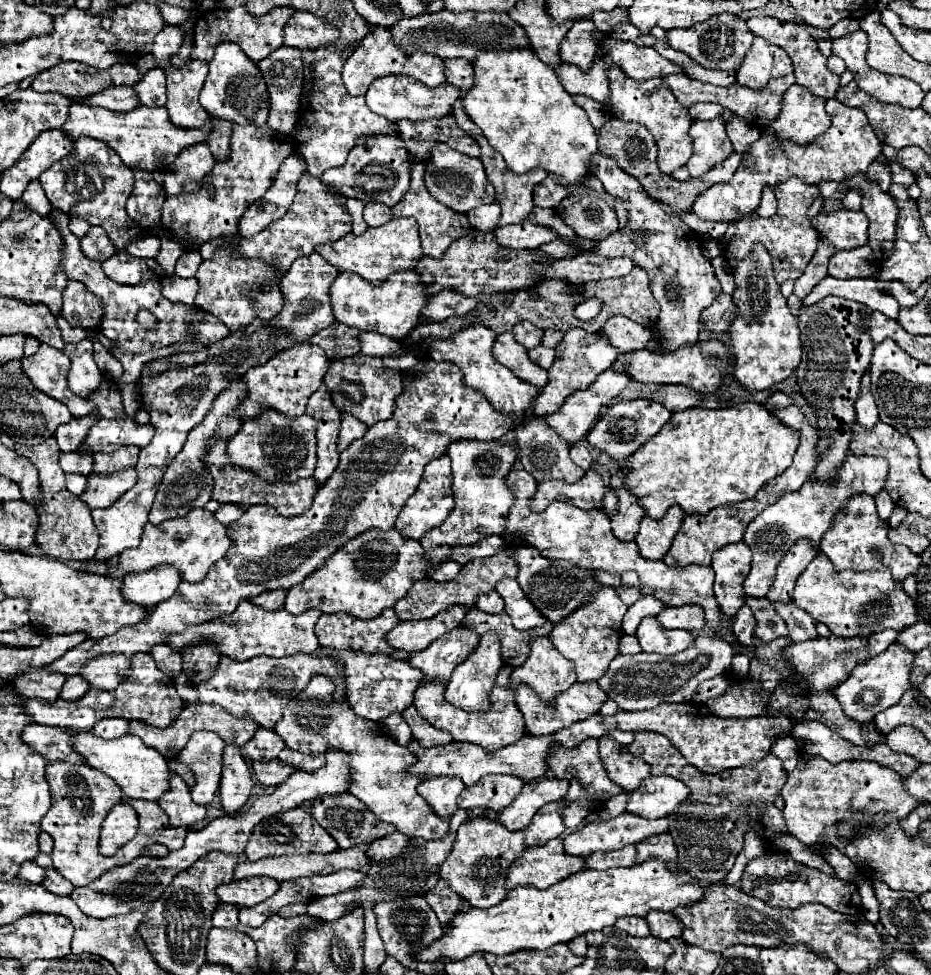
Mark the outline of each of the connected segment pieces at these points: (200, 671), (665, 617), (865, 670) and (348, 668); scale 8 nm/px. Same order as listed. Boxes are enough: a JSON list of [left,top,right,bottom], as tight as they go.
[[183,642,221,684],[657,606,705,632],[835,642,915,722],[313,646,421,722]]

